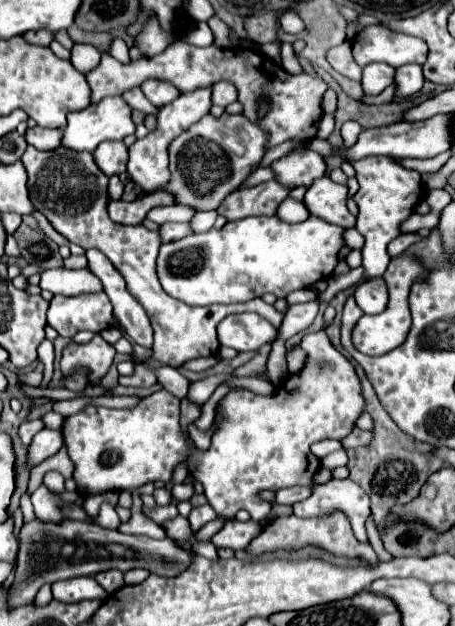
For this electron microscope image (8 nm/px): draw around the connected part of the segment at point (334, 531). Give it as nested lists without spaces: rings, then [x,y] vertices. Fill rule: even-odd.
[[[335,511],[335,513],[329,513],[327,517],[311,517],[311,519],[299,519],[295,515],[289,515],[289,517],[277,517],[273,521],[269,521],[261,533],[245,547],[245,551],[249,555],[263,555],[263,553],[273,553],[273,551],[297,551],[301,547],[321,547],[325,551],[329,551],[331,555],[339,555],[339,557],[359,557],[363,559],[363,563],[367,565],[377,565],[377,555],[375,551],[371,549],[371,545],[367,543],[359,543],[355,537],[353,537],[353,529],[351,529],[351,523],[347,521],[347,517],[343,517],[343,513]]]

